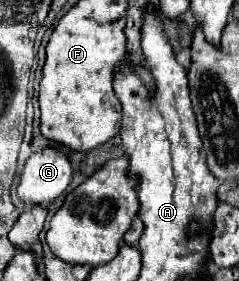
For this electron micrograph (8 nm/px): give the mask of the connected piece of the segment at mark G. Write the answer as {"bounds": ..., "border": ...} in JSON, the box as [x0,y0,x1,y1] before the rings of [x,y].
{"bounds":[17,146,73,206],"border":[[[45,146],[35,150],[21,172],[17,196],[25,204],[47,206],[69,186],[73,178],[73,166],[67,154],[59,148]]]}

